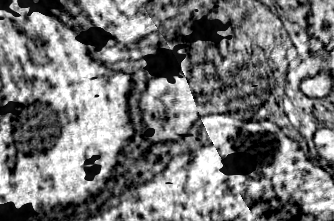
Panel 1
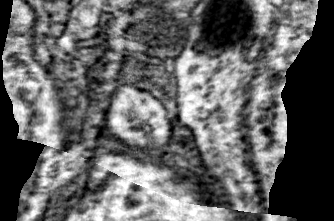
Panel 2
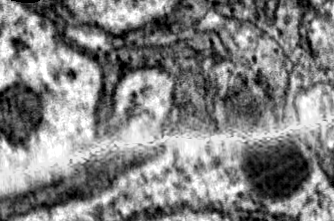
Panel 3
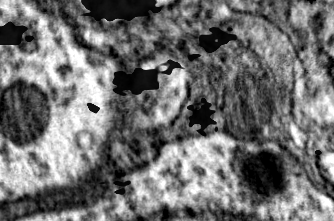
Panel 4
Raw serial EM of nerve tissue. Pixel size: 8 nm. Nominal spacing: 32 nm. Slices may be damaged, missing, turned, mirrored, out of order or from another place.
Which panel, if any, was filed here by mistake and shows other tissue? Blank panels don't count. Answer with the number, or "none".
none

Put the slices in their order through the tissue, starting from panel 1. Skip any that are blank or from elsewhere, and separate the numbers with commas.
1, 4, 2, 3

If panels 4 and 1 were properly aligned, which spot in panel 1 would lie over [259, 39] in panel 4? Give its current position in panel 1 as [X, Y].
[251, 21]

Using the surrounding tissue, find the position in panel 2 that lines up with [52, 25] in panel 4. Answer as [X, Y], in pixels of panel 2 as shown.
[79, 209]

